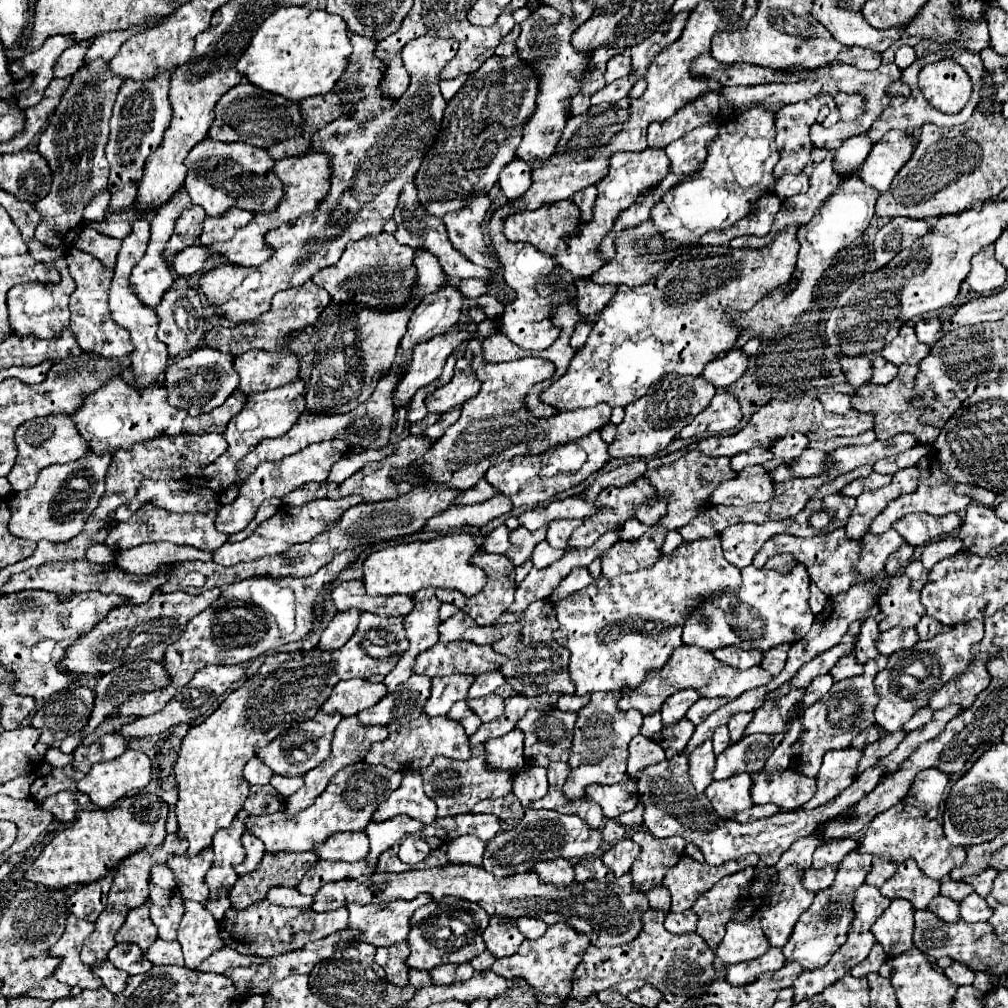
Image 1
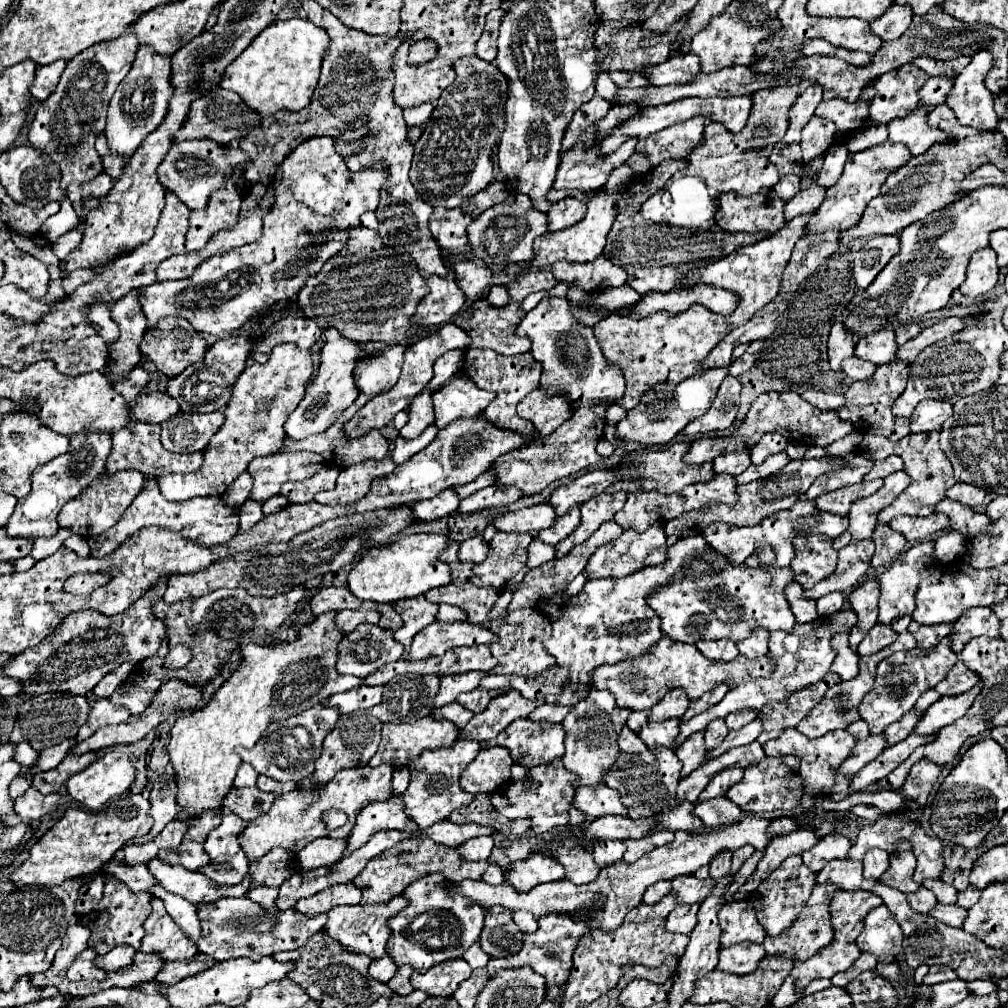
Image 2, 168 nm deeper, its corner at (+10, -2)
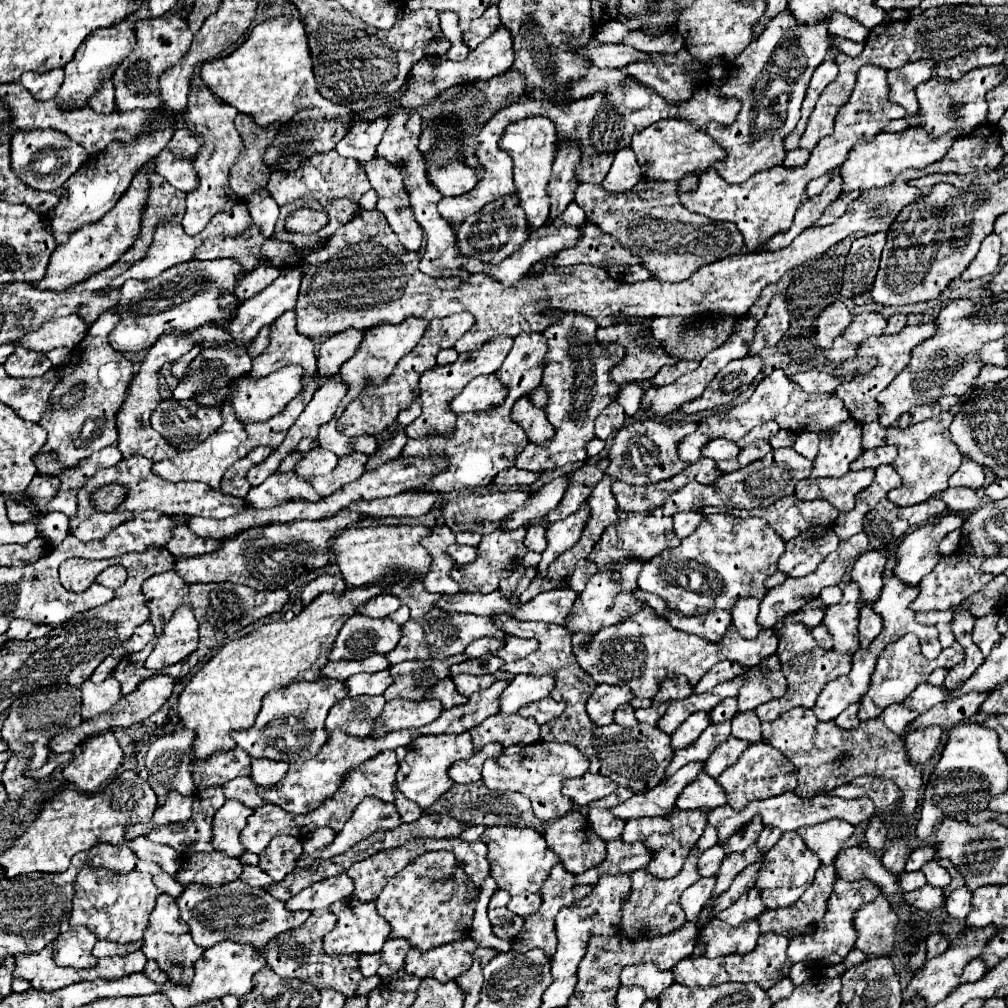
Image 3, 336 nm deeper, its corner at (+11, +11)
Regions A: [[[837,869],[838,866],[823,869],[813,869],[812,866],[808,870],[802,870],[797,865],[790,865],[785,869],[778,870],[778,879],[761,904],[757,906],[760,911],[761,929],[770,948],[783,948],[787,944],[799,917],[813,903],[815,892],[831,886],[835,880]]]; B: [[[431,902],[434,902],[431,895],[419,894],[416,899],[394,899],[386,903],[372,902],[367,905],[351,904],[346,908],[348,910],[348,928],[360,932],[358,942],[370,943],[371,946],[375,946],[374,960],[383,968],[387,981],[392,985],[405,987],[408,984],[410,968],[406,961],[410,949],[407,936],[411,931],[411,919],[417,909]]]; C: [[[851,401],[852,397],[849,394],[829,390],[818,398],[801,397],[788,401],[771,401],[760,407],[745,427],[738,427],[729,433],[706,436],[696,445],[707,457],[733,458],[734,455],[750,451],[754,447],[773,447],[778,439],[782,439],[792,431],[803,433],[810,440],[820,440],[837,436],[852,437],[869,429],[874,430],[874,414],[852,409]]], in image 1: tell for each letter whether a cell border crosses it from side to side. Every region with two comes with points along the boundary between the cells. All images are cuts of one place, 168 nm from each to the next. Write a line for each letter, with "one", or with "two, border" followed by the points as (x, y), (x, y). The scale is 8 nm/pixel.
A: two, border (804, 870), (800, 881), (806, 888), (814, 892)
B: two, border (406, 940), (391, 944), (376, 948)
C: two, border (818, 398), (822, 407), (827, 411), (842, 414), (851, 410)

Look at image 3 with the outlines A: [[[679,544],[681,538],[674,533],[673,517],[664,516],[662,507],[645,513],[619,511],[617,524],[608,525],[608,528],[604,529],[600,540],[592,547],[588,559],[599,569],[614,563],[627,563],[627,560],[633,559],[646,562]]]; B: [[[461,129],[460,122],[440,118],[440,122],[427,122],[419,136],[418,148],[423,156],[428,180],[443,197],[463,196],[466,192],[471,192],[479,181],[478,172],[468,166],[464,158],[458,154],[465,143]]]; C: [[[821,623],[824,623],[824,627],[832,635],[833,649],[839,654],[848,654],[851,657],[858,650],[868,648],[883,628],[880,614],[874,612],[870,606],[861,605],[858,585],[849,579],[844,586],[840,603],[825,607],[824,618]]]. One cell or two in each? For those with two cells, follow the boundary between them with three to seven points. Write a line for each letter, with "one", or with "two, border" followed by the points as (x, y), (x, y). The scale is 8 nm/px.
A: one
B: one
C: two, border (863, 605), (858, 612), (856, 623), (856, 640), (861, 648)

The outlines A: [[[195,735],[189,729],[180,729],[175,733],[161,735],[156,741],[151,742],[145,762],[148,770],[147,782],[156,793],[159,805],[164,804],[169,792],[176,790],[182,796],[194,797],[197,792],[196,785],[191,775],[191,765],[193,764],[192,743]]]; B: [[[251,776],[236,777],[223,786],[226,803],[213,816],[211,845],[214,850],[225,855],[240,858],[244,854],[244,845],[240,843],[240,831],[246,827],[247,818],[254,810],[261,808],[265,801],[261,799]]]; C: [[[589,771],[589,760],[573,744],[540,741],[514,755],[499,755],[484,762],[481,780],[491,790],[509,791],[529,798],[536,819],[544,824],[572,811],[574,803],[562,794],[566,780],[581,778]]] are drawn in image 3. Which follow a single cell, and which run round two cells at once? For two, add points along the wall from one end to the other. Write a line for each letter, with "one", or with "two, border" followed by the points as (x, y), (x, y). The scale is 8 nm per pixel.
A: one
B: two, border (227, 799), (240, 801), (253, 810)
C: one

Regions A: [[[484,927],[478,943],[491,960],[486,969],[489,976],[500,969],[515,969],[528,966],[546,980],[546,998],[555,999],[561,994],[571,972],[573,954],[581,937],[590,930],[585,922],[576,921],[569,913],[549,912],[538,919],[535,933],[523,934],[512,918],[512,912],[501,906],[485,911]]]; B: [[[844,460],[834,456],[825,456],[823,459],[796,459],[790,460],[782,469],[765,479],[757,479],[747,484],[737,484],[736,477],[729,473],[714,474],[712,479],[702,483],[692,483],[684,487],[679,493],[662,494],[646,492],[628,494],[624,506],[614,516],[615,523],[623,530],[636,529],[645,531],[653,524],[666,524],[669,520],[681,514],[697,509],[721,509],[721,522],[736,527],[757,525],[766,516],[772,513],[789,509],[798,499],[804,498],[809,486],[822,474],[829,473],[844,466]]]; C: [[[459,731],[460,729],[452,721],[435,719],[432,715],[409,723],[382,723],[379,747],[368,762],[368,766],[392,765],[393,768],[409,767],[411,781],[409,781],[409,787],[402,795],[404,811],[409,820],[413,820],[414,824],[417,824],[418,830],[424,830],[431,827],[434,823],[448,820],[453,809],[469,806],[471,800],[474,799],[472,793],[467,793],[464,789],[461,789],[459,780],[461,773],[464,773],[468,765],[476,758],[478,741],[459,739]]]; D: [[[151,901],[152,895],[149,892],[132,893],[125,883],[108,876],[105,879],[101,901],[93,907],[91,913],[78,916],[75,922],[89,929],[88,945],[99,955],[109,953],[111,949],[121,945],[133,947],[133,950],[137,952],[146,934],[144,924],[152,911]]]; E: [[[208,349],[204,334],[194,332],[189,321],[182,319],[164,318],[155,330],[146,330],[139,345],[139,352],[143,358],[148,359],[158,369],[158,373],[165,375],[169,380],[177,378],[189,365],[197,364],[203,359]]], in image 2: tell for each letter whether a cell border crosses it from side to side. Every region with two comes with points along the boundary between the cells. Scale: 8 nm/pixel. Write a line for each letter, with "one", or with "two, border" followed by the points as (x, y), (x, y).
A: two, border (523, 934), (521, 946), (516, 952), (506, 956), (491, 958)
B: two, border (738, 485), (735, 488), (737, 498), (732, 503), (711, 502), (701, 507)
C: two, border (457, 737), (448, 747), (426, 748), (407, 765)
D: one
E: one

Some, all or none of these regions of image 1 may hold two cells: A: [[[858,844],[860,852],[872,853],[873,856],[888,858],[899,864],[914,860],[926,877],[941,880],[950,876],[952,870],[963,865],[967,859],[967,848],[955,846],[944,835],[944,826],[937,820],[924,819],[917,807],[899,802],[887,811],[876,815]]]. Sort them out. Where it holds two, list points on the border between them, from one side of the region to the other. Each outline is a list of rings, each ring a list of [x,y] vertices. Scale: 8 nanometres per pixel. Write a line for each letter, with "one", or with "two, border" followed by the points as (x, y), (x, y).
A: one

